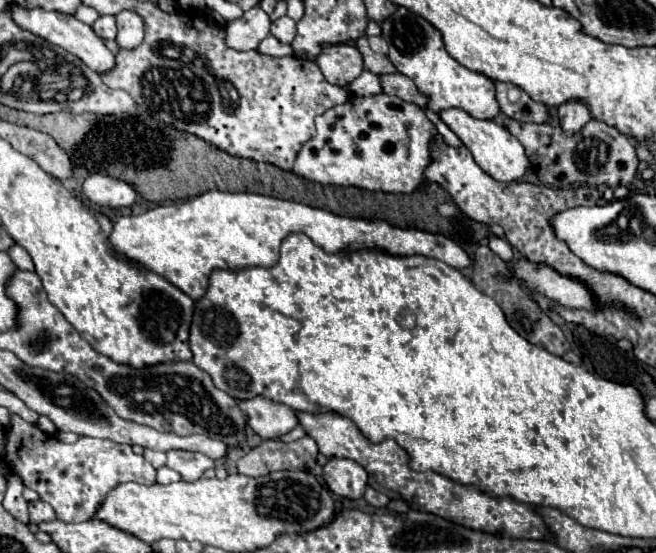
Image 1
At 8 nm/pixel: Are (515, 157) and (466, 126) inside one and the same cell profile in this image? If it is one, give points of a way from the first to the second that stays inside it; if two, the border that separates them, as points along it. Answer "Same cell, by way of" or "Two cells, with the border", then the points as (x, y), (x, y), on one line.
Same cell, by way of (492, 129)

